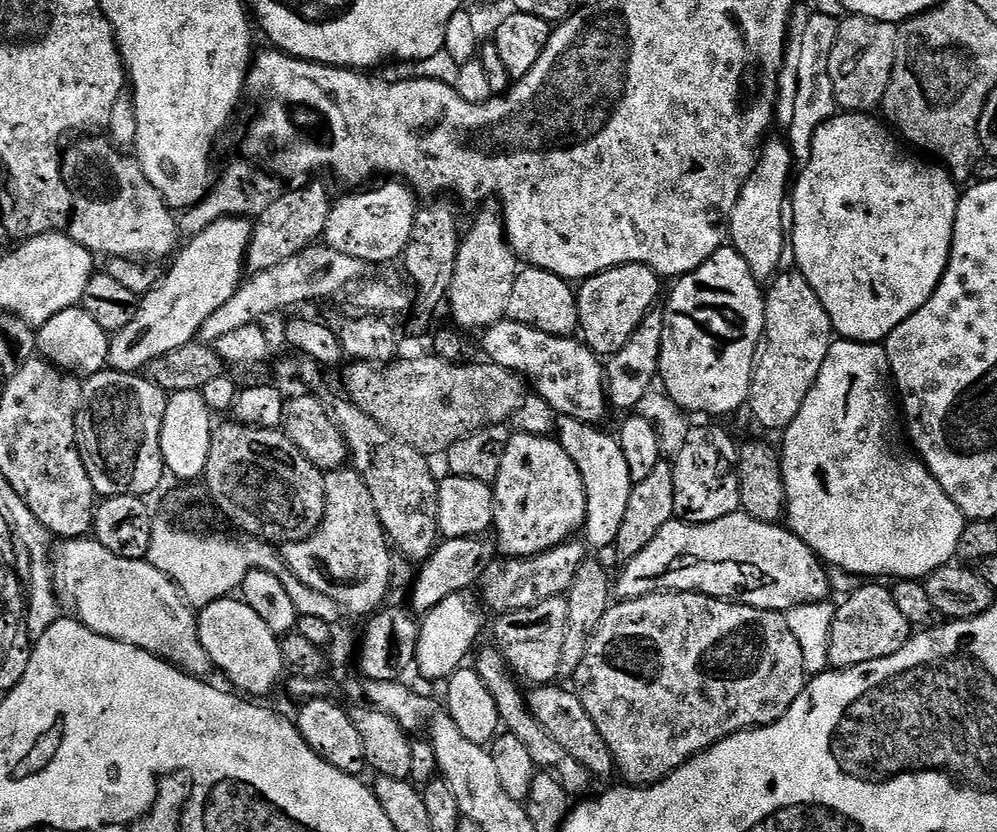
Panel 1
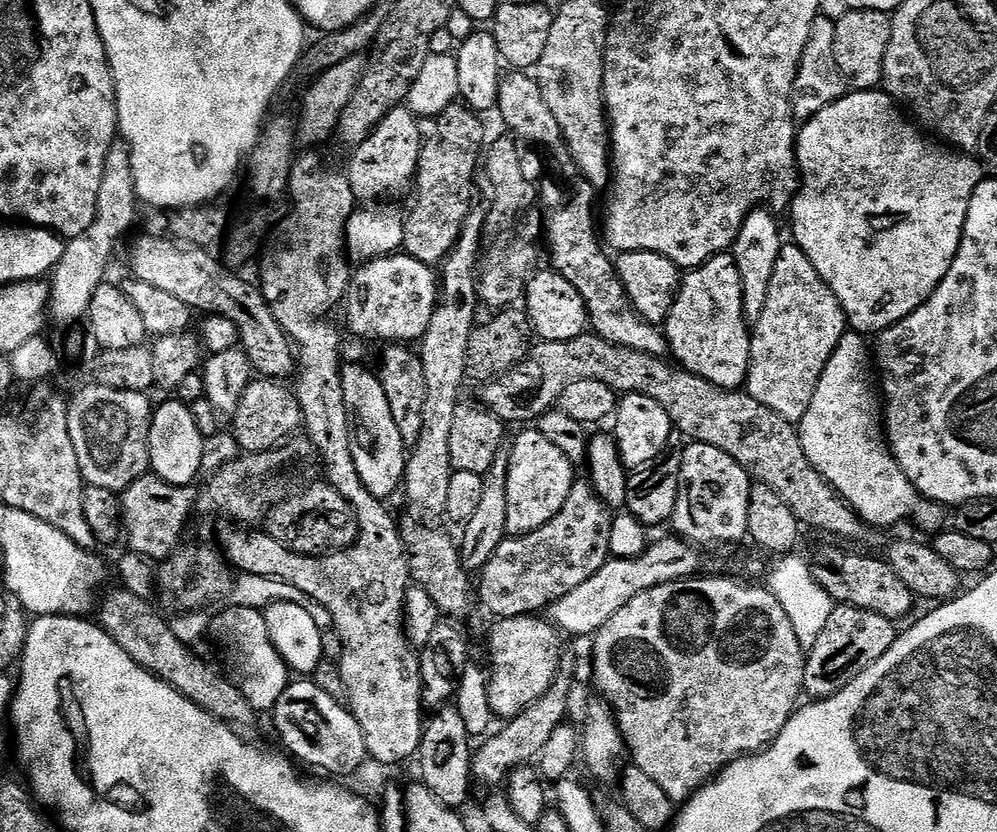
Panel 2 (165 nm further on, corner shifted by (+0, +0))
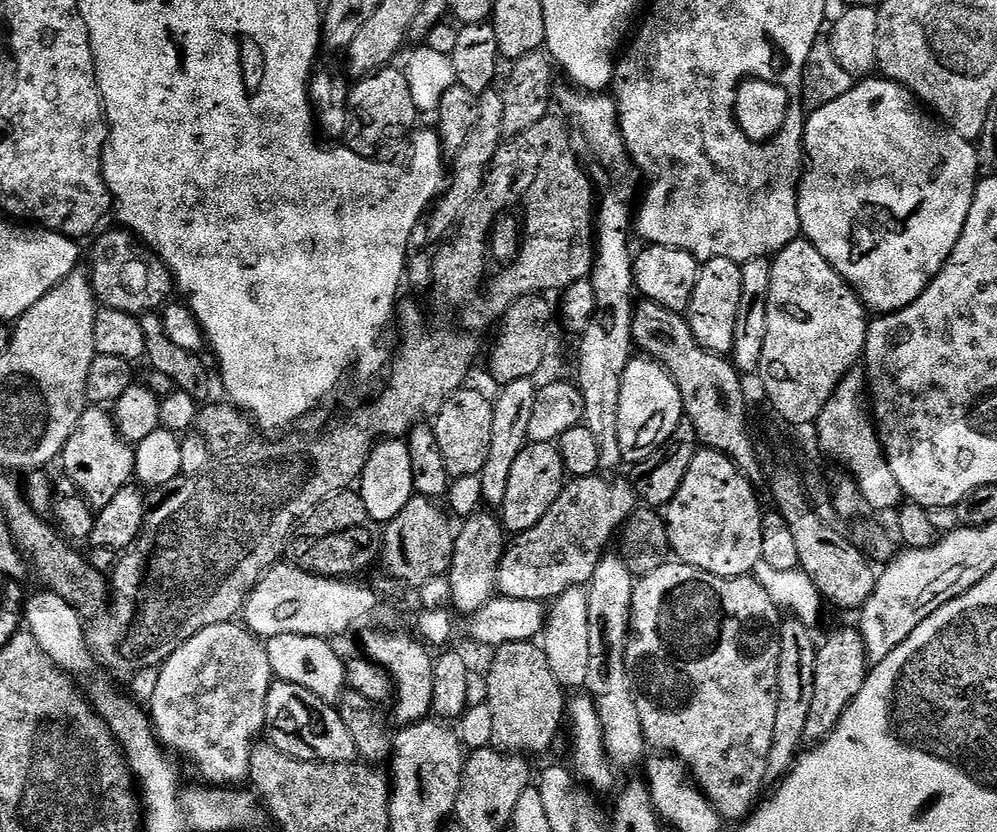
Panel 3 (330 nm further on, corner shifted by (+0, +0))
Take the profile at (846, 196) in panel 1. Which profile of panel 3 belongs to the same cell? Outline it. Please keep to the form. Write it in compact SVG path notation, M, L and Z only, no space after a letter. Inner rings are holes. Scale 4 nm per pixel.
M883 78L861 79L859 82L853 83L852 89L846 94L842 94L842 98L834 98L834 102L815 109L804 121L803 145L806 167L799 177L796 194L803 239L809 240L818 250L818 254L822 254L822 258L826 258L826 262L830 262L833 270L856 291L865 309L876 314L887 314L898 312L913 304L928 288L928 283L942 271L944 263L950 258L950 254L966 226L966 214L970 214L970 206L978 183L976 172L981 171L977 145L973 141L962 138L947 124L929 115L920 101L911 92L906 91L902 85Z

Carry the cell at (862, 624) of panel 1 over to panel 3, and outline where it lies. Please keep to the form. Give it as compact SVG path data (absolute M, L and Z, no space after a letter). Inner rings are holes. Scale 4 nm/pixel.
M855 627L844 628L841 632L834 633L825 644L823 641L819 645L814 674L814 702L810 705L810 718L806 721L805 745L821 744L836 729L842 714L850 706L858 690L862 690L869 671L870 661L864 639Z

